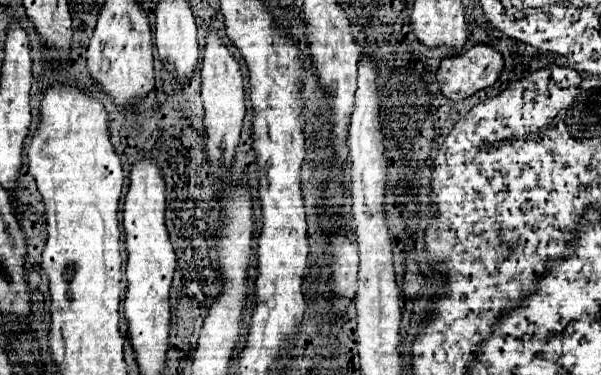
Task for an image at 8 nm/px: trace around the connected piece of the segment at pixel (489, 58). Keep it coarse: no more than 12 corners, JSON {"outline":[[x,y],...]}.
{"outline":[[477,44],[445,58],[437,84],[459,102],[493,86],[503,56]]}

